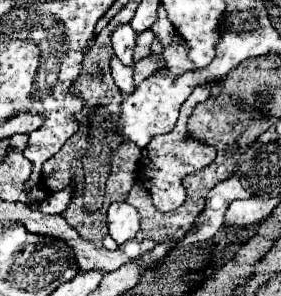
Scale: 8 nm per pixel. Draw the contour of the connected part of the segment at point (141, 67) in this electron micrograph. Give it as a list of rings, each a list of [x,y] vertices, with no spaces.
[[[149,55],[149,57],[141,59],[141,61],[137,61],[133,69],[135,69],[135,75],[133,75],[135,85],[139,85],[143,79],[147,79],[151,73],[157,71],[157,61],[153,59],[153,55]]]

